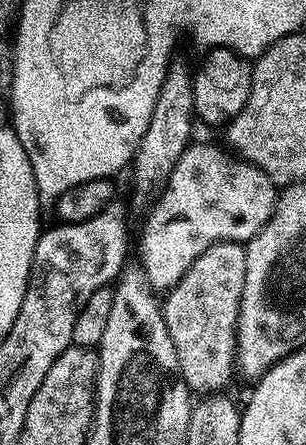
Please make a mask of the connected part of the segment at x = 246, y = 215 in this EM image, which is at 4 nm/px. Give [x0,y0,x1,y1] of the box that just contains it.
[138,142,278,291]

